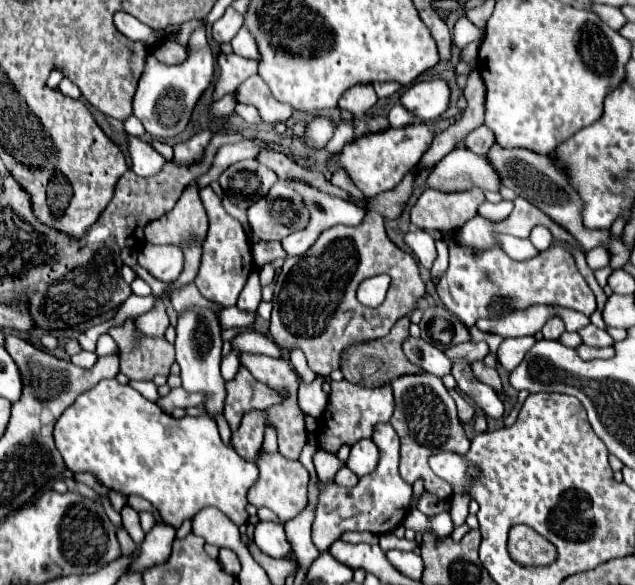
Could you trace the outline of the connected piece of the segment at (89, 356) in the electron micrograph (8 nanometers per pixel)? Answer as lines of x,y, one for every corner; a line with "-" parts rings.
80,351
78,355
70,357
70,361
72,361
74,365
84,367
84,369
90,369
90,367
96,363
96,359
98,359
98,355
96,355
96,353
90,353
90,351

